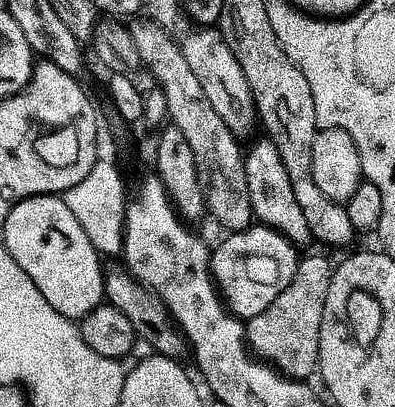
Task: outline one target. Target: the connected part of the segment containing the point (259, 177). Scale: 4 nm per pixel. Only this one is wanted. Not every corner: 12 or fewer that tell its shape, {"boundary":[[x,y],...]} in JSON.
{"boundary":[[272,141],[245,155],[256,222],[304,249],[313,234]]}

